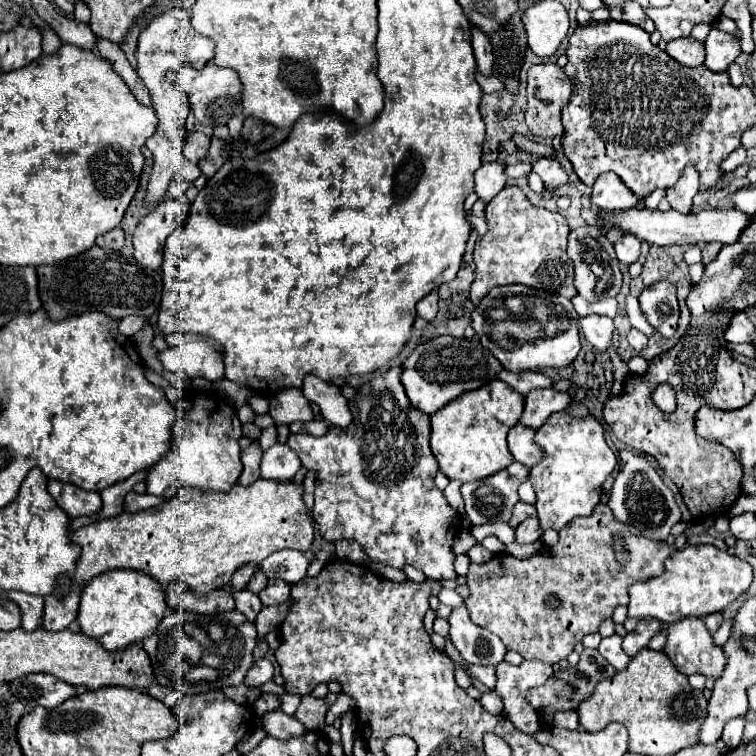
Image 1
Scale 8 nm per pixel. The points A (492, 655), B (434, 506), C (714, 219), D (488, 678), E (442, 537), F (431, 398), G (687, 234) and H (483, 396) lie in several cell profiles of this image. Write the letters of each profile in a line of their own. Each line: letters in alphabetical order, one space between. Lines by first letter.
A
B E
C G
D
F
H

